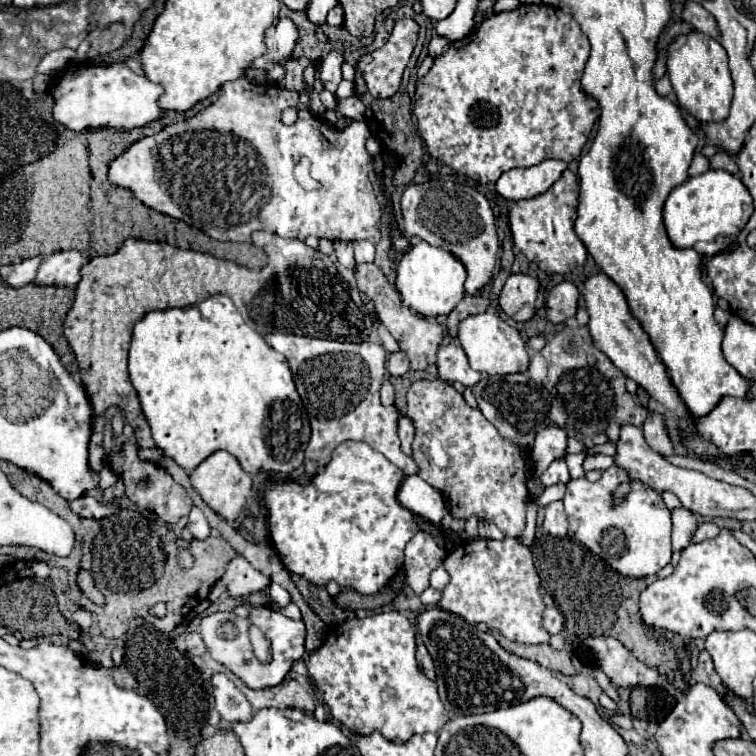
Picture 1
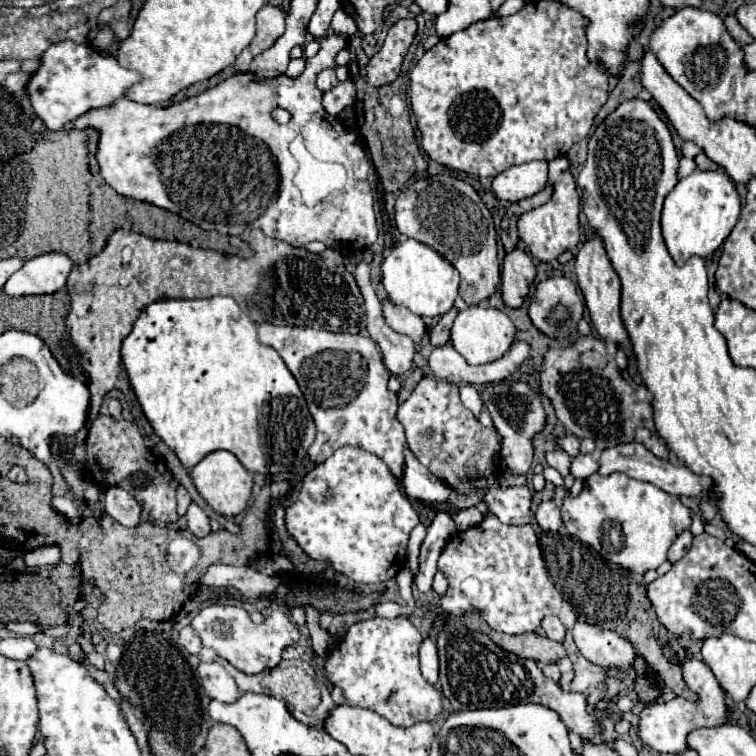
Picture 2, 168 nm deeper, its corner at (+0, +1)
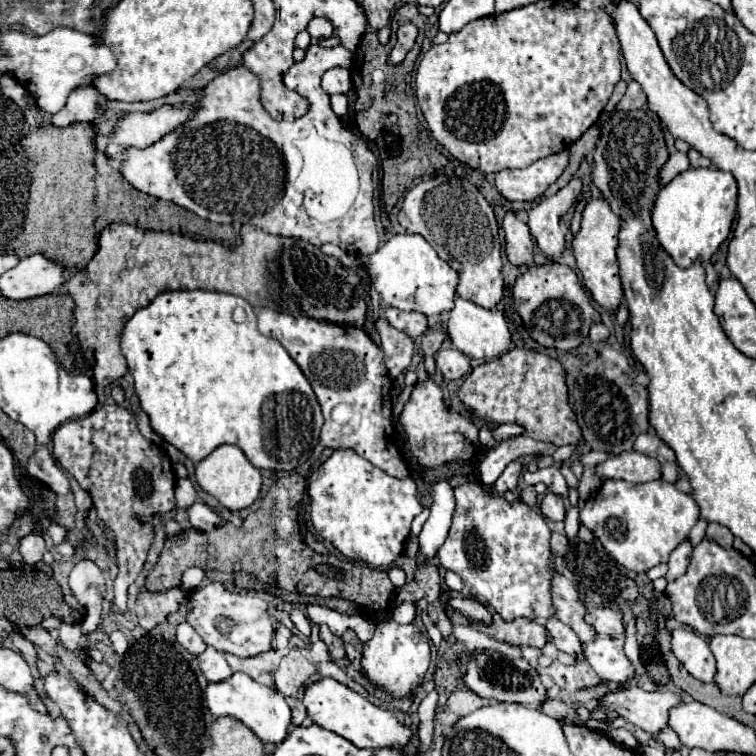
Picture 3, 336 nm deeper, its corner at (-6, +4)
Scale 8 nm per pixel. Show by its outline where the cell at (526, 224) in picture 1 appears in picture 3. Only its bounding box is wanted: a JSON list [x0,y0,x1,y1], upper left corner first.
[528,179,582,259]

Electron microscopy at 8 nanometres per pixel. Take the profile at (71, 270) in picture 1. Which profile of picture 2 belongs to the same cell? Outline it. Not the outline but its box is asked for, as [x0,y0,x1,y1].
[4,252,74,296]

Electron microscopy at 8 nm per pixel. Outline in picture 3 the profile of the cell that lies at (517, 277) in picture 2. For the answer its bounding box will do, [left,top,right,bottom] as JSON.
[502,211,534,265]

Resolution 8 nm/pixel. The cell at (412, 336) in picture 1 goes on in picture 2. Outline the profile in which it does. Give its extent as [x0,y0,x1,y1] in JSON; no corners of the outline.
[382,298,426,344]

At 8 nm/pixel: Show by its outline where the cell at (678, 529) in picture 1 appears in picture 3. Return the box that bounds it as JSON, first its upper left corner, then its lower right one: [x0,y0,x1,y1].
[666,539,692,581]

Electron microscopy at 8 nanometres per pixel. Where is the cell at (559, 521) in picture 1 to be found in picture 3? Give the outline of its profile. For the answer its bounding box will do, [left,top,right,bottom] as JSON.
[540,493,566,521]

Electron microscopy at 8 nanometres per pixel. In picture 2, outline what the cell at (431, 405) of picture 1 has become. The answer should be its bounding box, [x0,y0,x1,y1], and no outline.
[396,376,532,524]

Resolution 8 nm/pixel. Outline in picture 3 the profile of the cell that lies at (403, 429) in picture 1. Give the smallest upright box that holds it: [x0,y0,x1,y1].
[418,481,454,559]

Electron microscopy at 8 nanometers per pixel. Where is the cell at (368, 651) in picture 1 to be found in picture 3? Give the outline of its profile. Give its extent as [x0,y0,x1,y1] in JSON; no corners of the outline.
[362,621,430,699]

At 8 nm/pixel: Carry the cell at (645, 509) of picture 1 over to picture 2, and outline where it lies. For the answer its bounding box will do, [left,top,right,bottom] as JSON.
[564,472,692,574]

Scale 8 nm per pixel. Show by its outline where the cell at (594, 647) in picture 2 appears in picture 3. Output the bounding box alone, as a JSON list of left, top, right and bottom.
[552,567,594,643]

